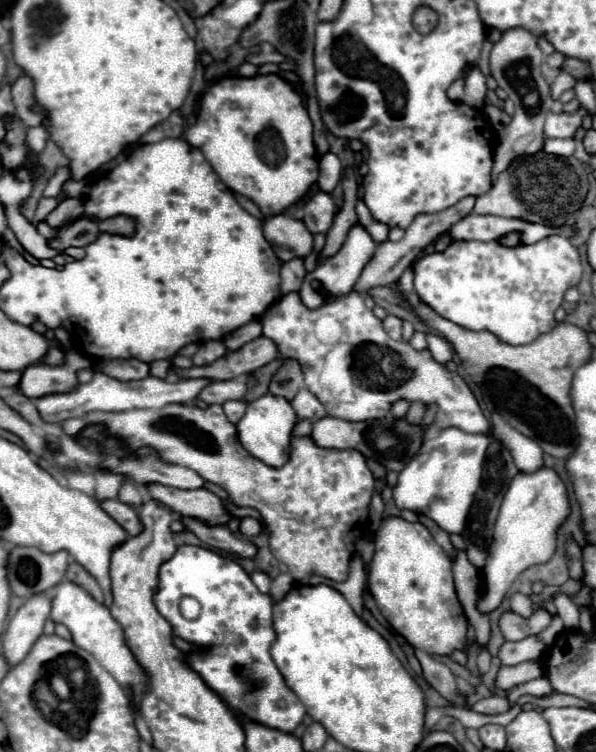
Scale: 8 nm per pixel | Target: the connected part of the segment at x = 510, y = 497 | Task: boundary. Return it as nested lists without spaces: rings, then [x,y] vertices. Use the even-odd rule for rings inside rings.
[[[539,468],[531,474],[519,472],[503,498],[497,524],[495,524],[495,536],[491,544],[491,552],[487,556],[487,564],[483,568],[483,582],[485,590],[479,600],[481,612],[495,610],[507,590],[511,588],[513,580],[535,564],[547,564],[555,550],[557,550],[557,530],[569,516],[569,494],[559,478],[559,474],[553,468]]]

